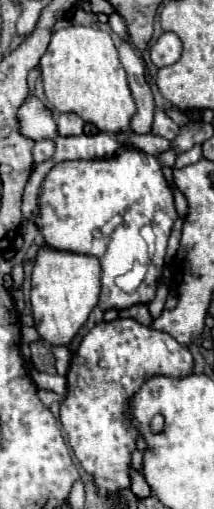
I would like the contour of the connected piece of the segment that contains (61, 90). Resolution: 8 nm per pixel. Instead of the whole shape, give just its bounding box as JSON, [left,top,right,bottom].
[39,26,135,134]

